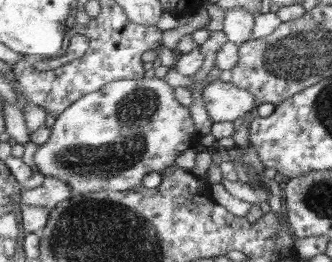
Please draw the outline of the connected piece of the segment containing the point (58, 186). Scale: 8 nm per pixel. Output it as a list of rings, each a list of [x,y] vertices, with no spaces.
[[[45,177],[40,187],[21,190],[21,201],[19,204],[45,207],[51,210],[61,201],[72,196],[73,191],[65,181],[55,177]]]

